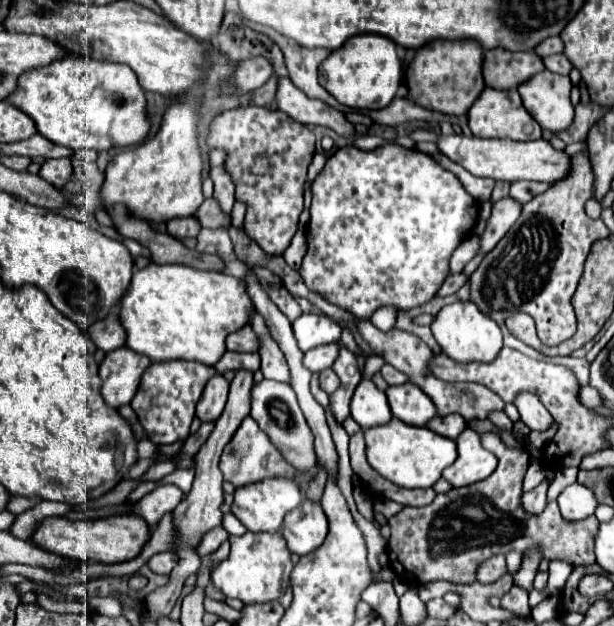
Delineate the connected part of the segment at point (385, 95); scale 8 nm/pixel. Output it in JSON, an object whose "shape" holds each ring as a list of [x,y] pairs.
{"shape":[[[375,33],[349,37],[345,45],[333,51],[319,69],[321,85],[343,105],[353,109],[383,109],[395,97],[401,85],[401,61],[395,53],[395,43]]]}

